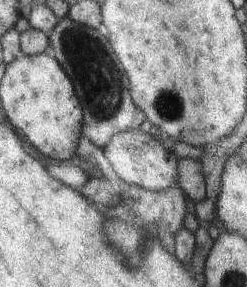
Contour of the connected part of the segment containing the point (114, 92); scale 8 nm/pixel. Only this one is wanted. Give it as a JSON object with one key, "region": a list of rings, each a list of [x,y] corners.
{"region":[[[68,16],[61,20],[50,38],[51,52],[62,65],[66,65],[70,77],[74,77],[82,105],[86,105],[86,137],[105,149],[114,134],[136,132],[144,121],[144,115],[132,105],[126,71],[114,55],[112,47],[106,47],[108,39],[102,35],[102,30],[81,24]]]}

